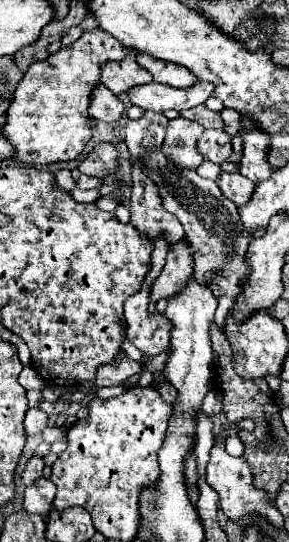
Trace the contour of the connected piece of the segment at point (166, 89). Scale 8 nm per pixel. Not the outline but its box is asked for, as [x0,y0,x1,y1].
[126,83,214,113]

